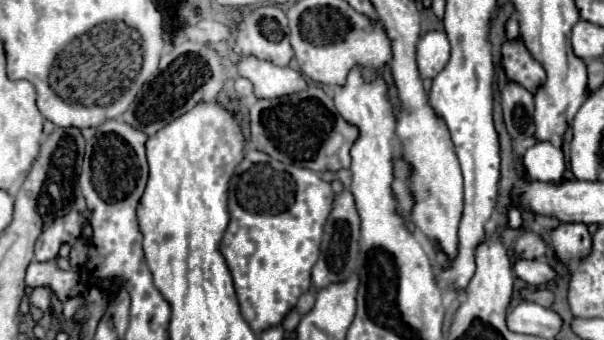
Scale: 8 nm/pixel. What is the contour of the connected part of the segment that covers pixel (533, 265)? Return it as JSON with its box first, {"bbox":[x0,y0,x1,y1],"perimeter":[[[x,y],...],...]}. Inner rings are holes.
{"bbox":[512,259,556,285],"perimeter":[[[516,259],[512,269],[514,269],[516,277],[526,281],[528,285],[540,285],[540,283],[546,283],[556,277],[556,273],[552,271],[550,265],[540,265],[534,259]]]}

